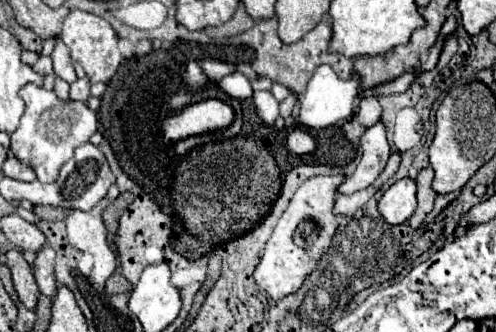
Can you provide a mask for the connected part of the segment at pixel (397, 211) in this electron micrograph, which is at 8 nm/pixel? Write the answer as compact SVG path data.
M402 178L394 182L378 202L378 210L390 224L404 224L416 210L416 182Z

